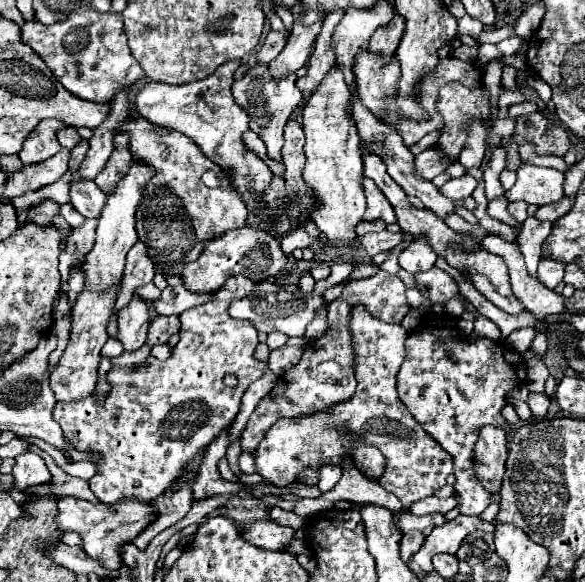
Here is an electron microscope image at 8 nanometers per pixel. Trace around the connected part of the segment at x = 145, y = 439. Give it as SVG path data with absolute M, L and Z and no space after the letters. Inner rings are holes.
M240 276L230 278L212 298L202 306L186 310L180 316L180 340L174 346L174 352L168 360L158 360L148 356L146 364L134 368L120 368L114 366L106 380L110 384L110 392L106 400L100 404L96 394L90 394L82 400L74 402L56 402L54 406L54 420L62 426L66 438L72 442L76 450L90 450L98 452L100 458L100 472L90 478L90 488L104 504L116 504L118 500L138 500L138 502L152 502L164 490L168 490L176 480L184 480L188 472L188 462L202 454L218 436L224 432L240 412L240 398L246 388L258 380L266 370L268 362L256 360L254 350L258 346L258 332L252 322L236 320L228 314L230 304L236 298L248 298L256 288L256 282ZM226 374L234 374L238 378L238 386L230 388L222 380Z

